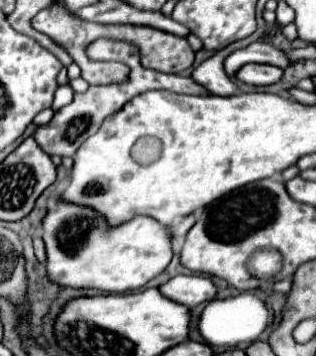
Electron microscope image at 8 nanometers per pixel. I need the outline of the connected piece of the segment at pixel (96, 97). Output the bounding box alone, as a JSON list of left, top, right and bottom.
[33,39,207,157]

